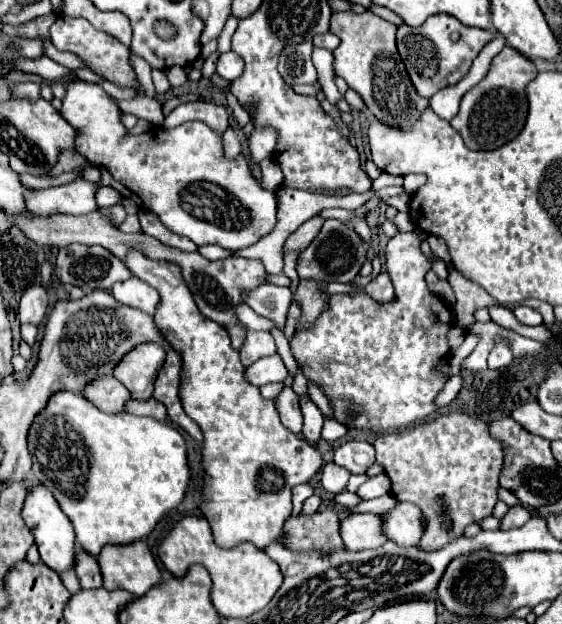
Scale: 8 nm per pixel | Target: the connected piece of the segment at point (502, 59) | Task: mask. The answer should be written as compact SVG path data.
M506 46L492 60L486 78L464 94L460 102L460 112L450 122L452 128L456 128L462 134L470 150L496 150L518 136L528 116L528 96L524 90L526 84L532 82L536 74L538 74L536 64L524 60L524 56L516 52L516 48Z

